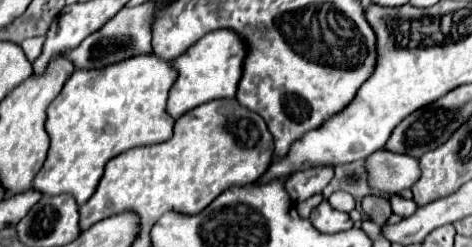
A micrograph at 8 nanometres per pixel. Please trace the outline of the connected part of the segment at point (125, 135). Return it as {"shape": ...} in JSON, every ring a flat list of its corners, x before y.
{"shape":[[135,56,103,70,75,70,47,108,45,128,51,146,33,188,47,196,71,194,79,206,85,204,111,158,171,136,173,118,165,114,165,100,173,82,175,70,157,56]]}

